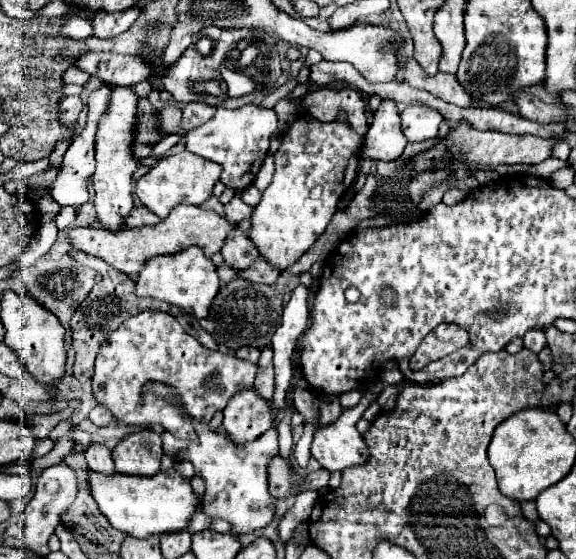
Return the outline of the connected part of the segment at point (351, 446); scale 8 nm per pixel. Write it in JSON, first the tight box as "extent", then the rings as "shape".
{"extent":[312,391,377,471],"shape":[[[367,391],[363,393],[362,399],[356,407],[348,407],[348,409],[342,409],[340,417],[334,421],[334,423],[328,423],[328,425],[316,425],[316,431],[314,431],[314,441],[312,441],[312,457],[324,467],[324,469],[330,469],[330,471],[342,471],[346,467],[354,467],[354,465],[360,465],[368,459],[368,449],[364,445],[364,439],[362,435],[356,431],[356,421],[362,417],[362,413],[366,411],[368,406],[377,400],[377,396]]]}

